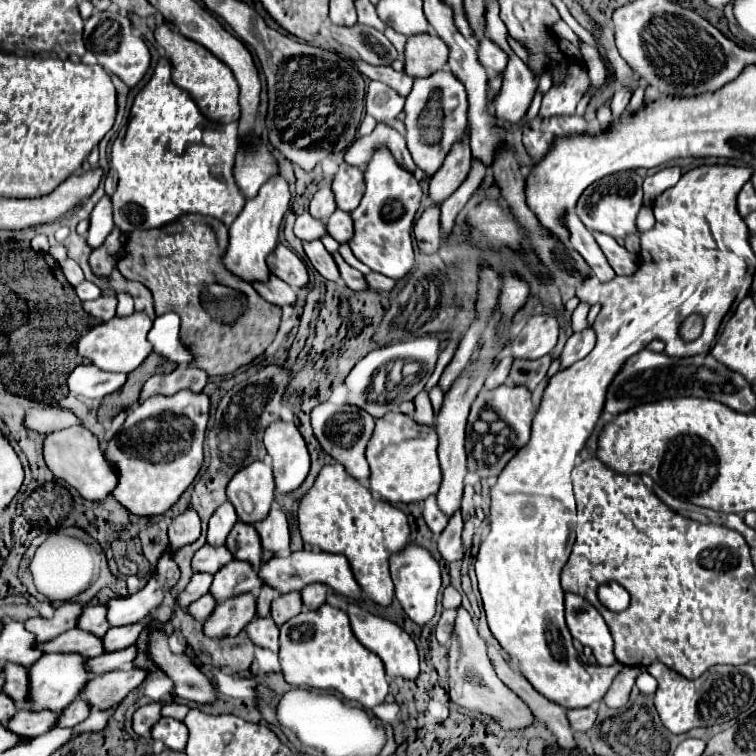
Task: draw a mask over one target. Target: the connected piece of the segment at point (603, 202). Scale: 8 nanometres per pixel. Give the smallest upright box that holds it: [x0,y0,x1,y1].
[575,170,643,240]

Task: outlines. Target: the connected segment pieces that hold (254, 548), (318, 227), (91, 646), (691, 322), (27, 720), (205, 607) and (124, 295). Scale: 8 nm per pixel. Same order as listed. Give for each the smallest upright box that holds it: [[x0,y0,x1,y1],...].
[[225,520,263,568],[295,212,327,242],[35,630,103,658],[679,314,703,342],[5,710,55,736],[189,594,217,618],[117,292,135,316]]

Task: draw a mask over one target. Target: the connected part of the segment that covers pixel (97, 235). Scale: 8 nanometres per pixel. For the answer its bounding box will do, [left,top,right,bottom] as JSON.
[87,196,115,250]

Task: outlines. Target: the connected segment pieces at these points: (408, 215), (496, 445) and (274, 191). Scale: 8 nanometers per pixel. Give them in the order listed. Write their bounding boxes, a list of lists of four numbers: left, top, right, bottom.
[[349,146,423,280],[467,384,535,478],[223,176,289,284]]

